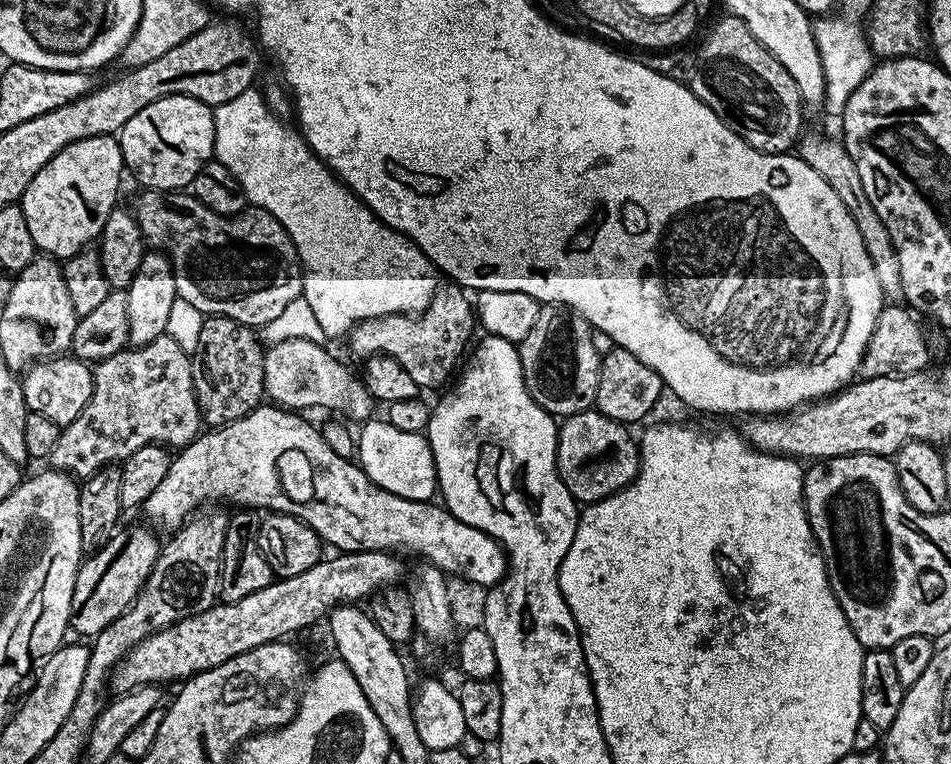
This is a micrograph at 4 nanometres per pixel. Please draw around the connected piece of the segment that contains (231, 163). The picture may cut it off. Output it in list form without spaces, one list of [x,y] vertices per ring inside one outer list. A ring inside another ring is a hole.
[[[250,87],[245,90],[242,94],[238,94],[238,98],[230,98],[230,102],[226,102],[225,104],[218,104],[215,105],[214,108],[214,134],[216,135],[216,147],[214,149],[214,156],[215,159],[219,160],[222,166],[226,166],[226,170],[230,170],[230,174],[234,174],[234,178],[238,178],[238,182],[242,186],[242,190],[248,193],[248,202],[249,205],[258,207],[258,208],[265,208],[269,214],[271,214],[274,218],[278,218],[278,222],[282,222],[282,226],[286,231],[288,231],[289,236],[291,236],[292,241],[294,242],[294,246],[296,247],[296,253],[300,255],[300,262],[304,269],[304,291],[302,296],[298,299],[295,299],[293,302],[290,302],[288,306],[286,306],[285,310],[282,310],[281,314],[278,314],[278,317],[274,318],[274,320],[268,324],[263,325],[262,328],[262,336],[263,339],[270,343],[271,345],[276,344],[278,341],[289,341],[290,338],[302,338],[308,341],[313,341],[315,344],[325,343],[326,339],[326,332],[341,332],[341,334],[347,334],[351,332],[352,327],[356,324],[360,323],[361,320],[369,320],[370,318],[378,318],[379,316],[395,316],[397,314],[416,314],[419,313],[421,310],[428,307],[428,303],[434,298],[434,294],[436,293],[438,287],[438,281],[435,280],[435,276],[438,276],[437,269],[434,267],[431,260],[428,259],[427,256],[424,255],[423,252],[420,251],[419,248],[416,247],[415,244],[412,243],[411,240],[408,239],[406,236],[400,235],[399,232],[393,232],[392,228],[388,224],[383,224],[382,221],[376,217],[372,211],[369,210],[367,204],[363,204],[359,198],[354,195],[351,190],[347,188],[344,184],[340,183],[340,177],[336,175],[332,169],[326,167],[323,162],[320,161],[319,158],[312,153],[312,149],[309,148],[308,144],[304,141],[304,137],[300,135],[299,131],[293,130],[292,132],[290,129],[284,125],[285,121],[280,118],[273,119],[272,122],[268,122],[264,120],[264,112],[266,113],[266,96],[263,91],[256,92],[257,89],[255,87]],[[252,152],[256,152],[256,176],[252,176]]]

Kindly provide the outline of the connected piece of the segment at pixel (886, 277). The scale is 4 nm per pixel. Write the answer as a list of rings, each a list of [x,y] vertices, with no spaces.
[[[801,135],[798,141],[798,155],[842,198],[842,206],[852,216],[858,226],[858,234],[862,234],[862,246],[866,246],[866,254],[870,254],[870,262],[874,266],[874,274],[878,274],[878,282],[882,286],[885,297],[896,298],[901,295],[900,275],[898,274],[898,254],[890,242],[890,234],[884,223],[878,218],[874,206],[870,206],[870,198],[866,198],[866,190],[862,190],[862,177],[858,175],[858,166],[854,166],[854,158],[844,149],[839,139],[831,140],[828,136]]]

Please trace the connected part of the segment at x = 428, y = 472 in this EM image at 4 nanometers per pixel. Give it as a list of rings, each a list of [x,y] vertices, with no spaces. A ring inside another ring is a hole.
[[[384,418],[365,421],[356,436],[356,458],[366,475],[388,493],[410,501],[431,501],[438,490],[432,447],[423,433],[399,430]]]

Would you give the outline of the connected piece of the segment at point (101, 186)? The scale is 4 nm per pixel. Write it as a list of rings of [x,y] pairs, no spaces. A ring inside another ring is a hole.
[[[99,136],[86,138],[73,144],[68,144],[30,182],[24,191],[22,207],[26,214],[26,226],[30,226],[30,238],[34,238],[37,249],[41,253],[57,258],[67,258],[85,251],[91,242],[99,241],[100,232],[106,226],[106,218],[112,209],[117,207],[116,191],[120,188],[120,175],[125,175],[124,155],[116,136]]]

